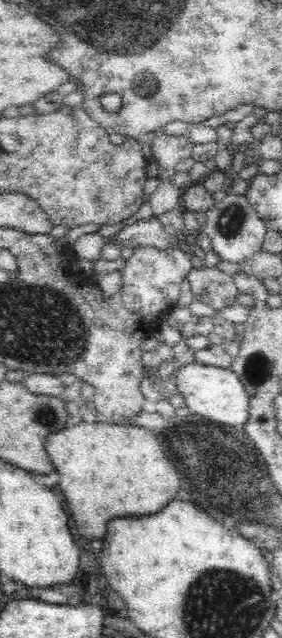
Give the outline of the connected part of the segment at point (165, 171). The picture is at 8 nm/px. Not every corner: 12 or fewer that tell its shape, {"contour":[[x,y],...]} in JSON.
{"contour":[[153,132],[151,160],[157,180],[173,180],[194,142],[184,133]]}

